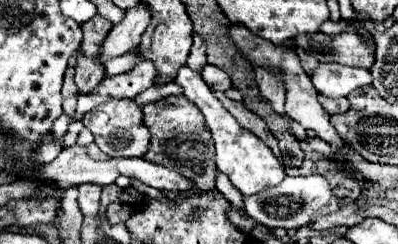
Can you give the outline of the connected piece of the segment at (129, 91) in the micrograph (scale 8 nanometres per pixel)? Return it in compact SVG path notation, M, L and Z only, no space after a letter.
M138 61L136 67L128 73L116 75L116 77L106 77L90 95L82 95L78 97L78 109L74 113L74 121L70 123L70 129L66 133L64 145L74 145L76 137L82 129L82 115L90 109L94 109L96 105L102 105L110 99L134 99L138 93L146 91L148 87L154 85L154 67L152 63L146 61Z

